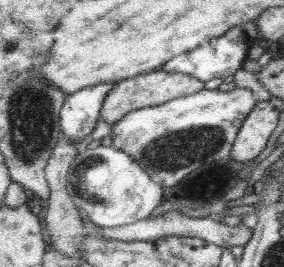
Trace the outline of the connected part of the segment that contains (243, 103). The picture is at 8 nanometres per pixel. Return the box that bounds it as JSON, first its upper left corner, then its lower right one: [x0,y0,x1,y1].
[112,87,256,187]

